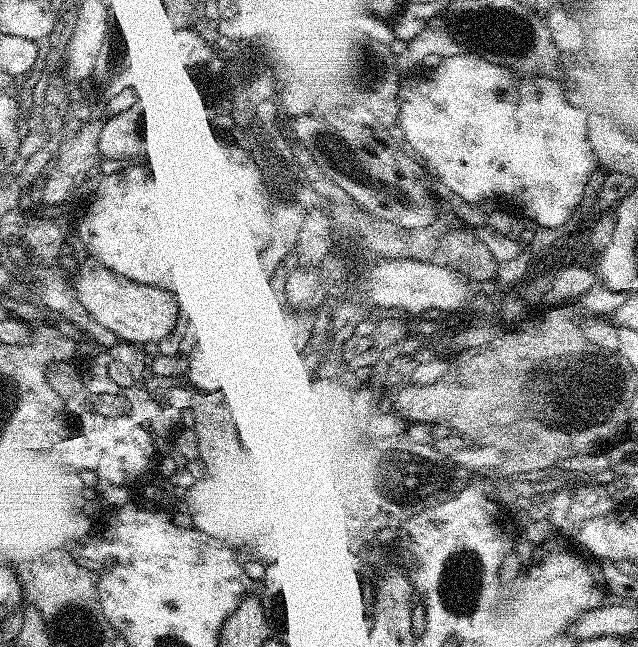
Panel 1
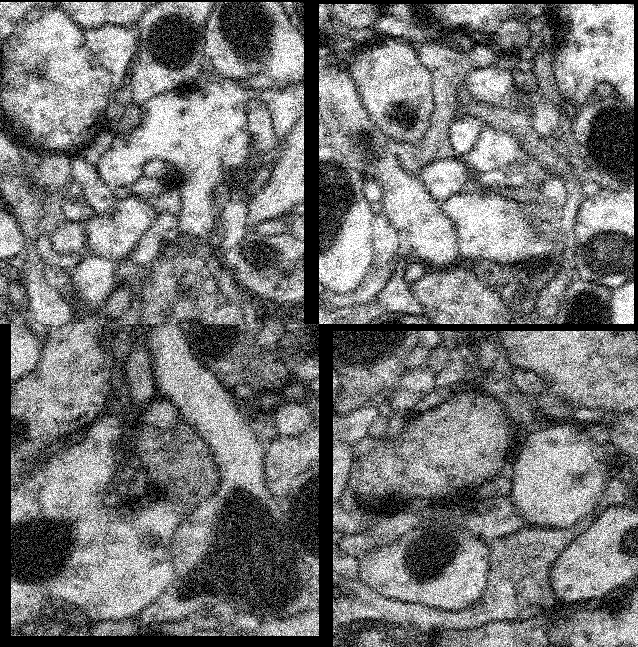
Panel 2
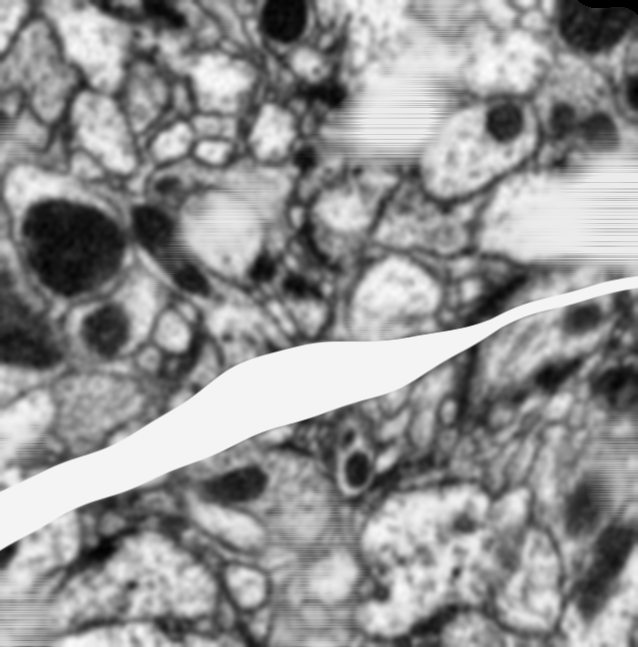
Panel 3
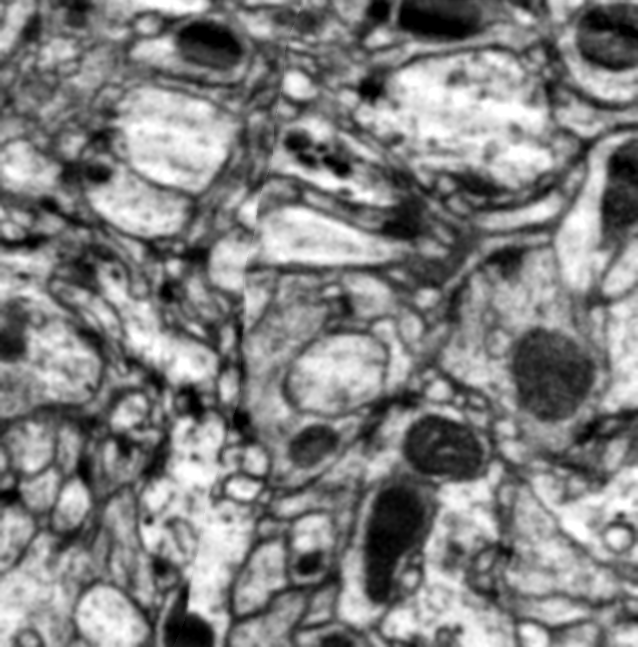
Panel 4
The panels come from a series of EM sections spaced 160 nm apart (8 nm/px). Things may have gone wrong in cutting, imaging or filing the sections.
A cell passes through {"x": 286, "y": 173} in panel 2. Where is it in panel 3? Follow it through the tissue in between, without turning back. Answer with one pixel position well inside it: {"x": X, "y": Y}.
{"x": 427, "y": 393}

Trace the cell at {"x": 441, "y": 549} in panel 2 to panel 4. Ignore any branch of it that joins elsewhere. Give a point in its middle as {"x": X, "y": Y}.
{"x": 286, "y": 234}

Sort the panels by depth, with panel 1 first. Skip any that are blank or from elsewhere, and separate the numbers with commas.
1, 4, 3, 2

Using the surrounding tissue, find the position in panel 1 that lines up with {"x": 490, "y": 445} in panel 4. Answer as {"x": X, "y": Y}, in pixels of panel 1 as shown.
{"x": 479, "y": 468}

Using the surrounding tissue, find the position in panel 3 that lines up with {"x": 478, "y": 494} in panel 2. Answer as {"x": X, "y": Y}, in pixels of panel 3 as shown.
{"x": 501, "y": 291}

